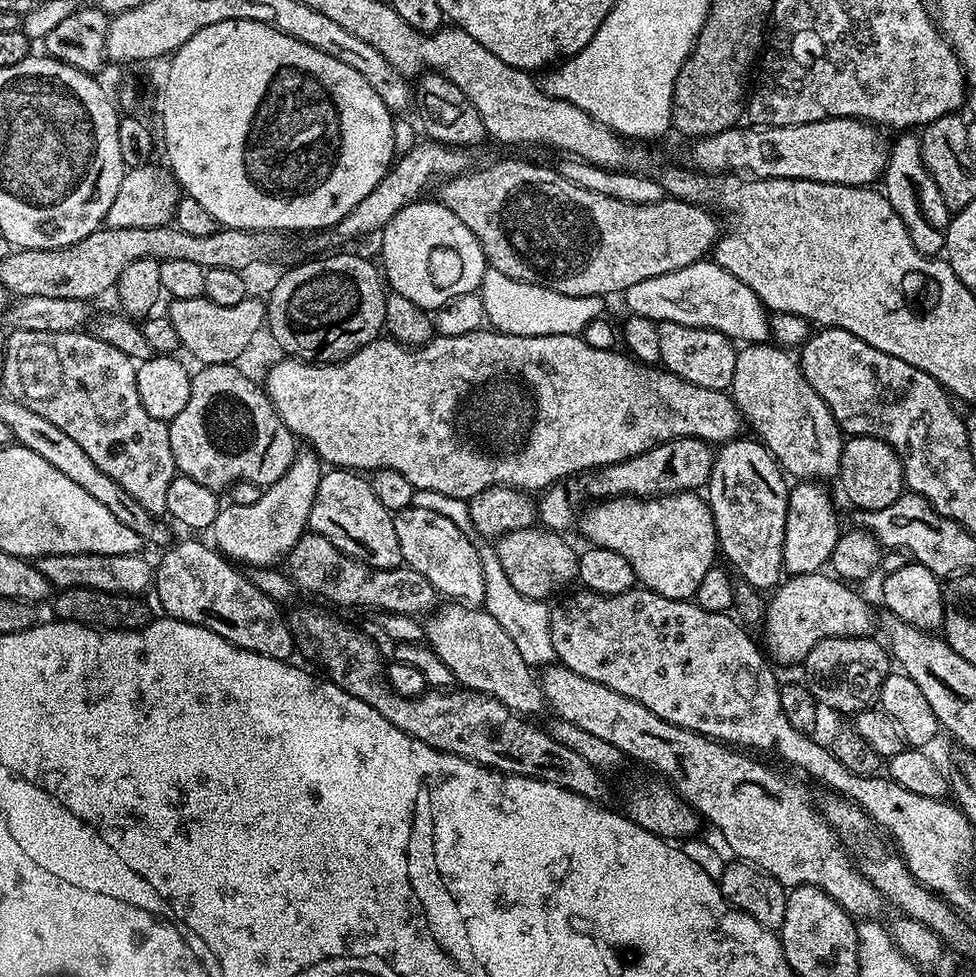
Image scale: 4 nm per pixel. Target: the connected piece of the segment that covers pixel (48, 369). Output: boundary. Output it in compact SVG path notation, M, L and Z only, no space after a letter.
M16 330L8 336L2 368L3 391L11 399L30 406L34 414L42 414L42 418L54 422L58 430L70 434L70 438L86 450L94 466L98 466L102 474L110 474L110 478L114 478L114 482L118 482L118 486L122 486L138 506L153 514L164 512L166 490L170 490L170 482L178 475L174 454L170 450L168 424L146 414L146 406L142 406L142 398L138 398L137 365L132 358L88 330L62 334Z

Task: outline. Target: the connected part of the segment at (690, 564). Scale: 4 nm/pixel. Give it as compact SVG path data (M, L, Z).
M678 492L675 496L614 496L601 499L588 513L581 515L578 529L588 539L589 545L614 550L614 554L622 554L626 562L634 570L637 581L651 592L662 594L662 598L675 600L692 600L696 595L706 570L710 570L718 560L716 543L716 527L712 517L712 508L707 499L696 492Z

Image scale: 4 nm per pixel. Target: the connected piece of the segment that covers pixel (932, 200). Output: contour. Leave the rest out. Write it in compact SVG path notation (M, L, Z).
M900 134L897 135L900 137L896 141L894 139L891 141L888 149L888 164L884 168L882 177L882 191L888 197L890 206L894 206L898 218L902 218L902 222L910 234L912 245L924 256L936 256L945 251L944 239L948 233L948 224L953 218L953 213L946 206L946 198L942 198L942 190L938 188L938 182L934 182L930 170L926 170L926 166L922 162L922 146L919 135L908 135L912 134Z

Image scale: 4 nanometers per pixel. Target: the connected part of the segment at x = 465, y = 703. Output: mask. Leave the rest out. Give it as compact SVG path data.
M300 608L291 613L290 623L296 647L301 653L304 651L306 659L321 664L327 679L378 710L386 722L398 726L407 736L426 742L440 752L475 760L507 776L554 782L587 800L600 802L607 794L605 777L586 758L574 754L574 750L559 744L545 729L543 732L535 728L532 725L535 723L516 715L494 697L467 690L429 690L423 696L403 696L388 683L386 660L380 657L379 646L366 633L316 608Z

